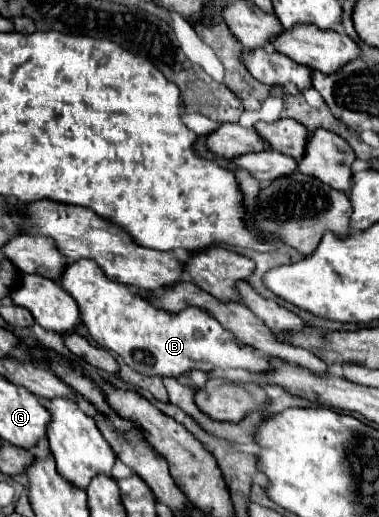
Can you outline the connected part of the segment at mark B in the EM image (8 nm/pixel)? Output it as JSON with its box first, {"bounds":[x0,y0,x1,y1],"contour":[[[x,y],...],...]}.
{"bounds":[61,260,269,376],"contour":[[[91,260],[67,264],[61,276],[61,286],[73,296],[79,306],[83,326],[91,338],[115,352],[135,372],[145,376],[181,376],[187,370],[211,368],[243,368],[249,372],[269,370],[265,356],[251,346],[239,344],[207,310],[187,306],[179,314],[159,310],[145,302],[143,296],[131,294],[127,286],[107,280]]]}

